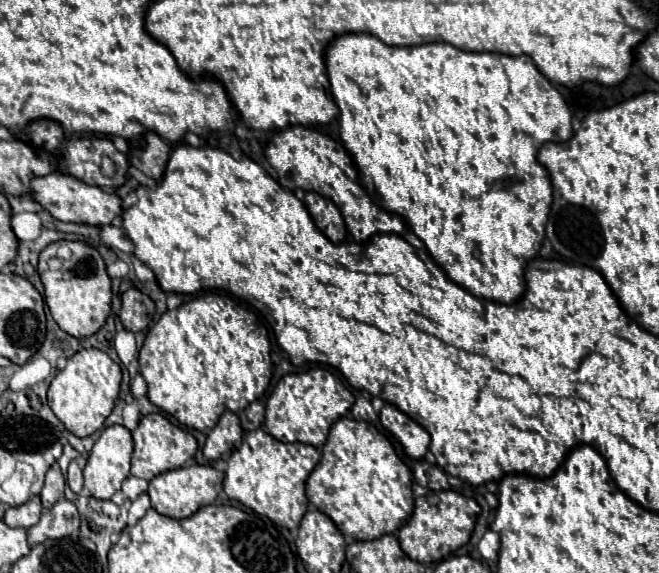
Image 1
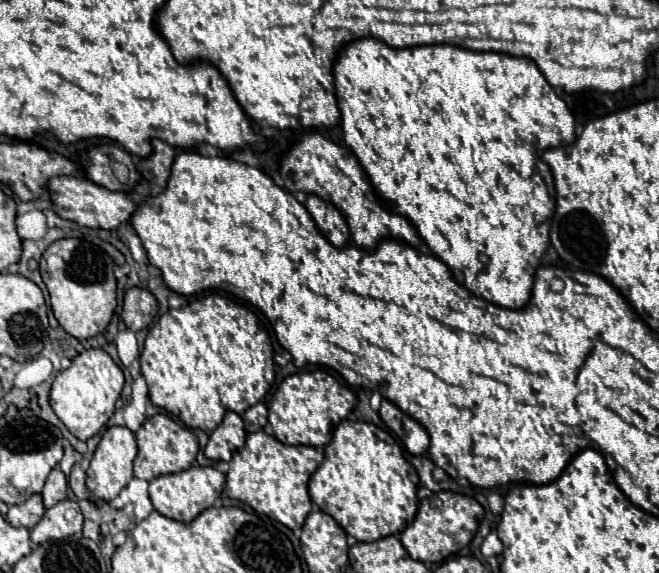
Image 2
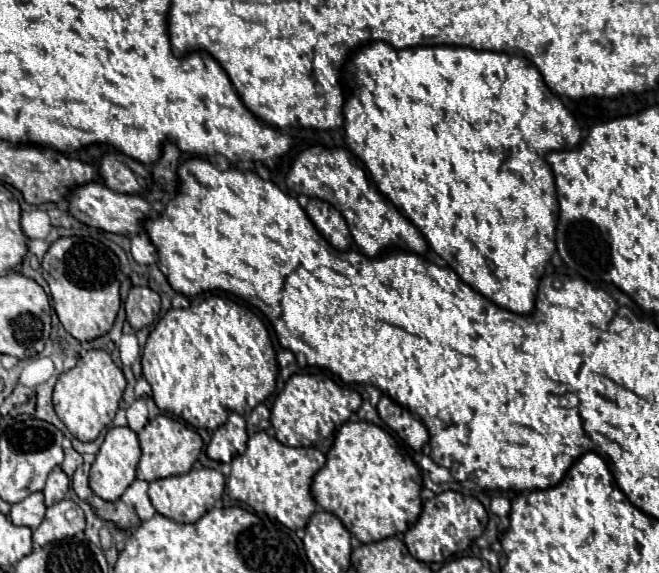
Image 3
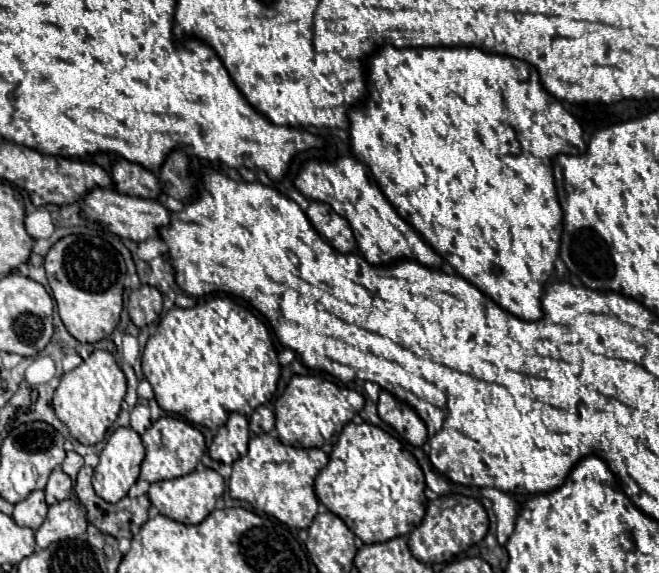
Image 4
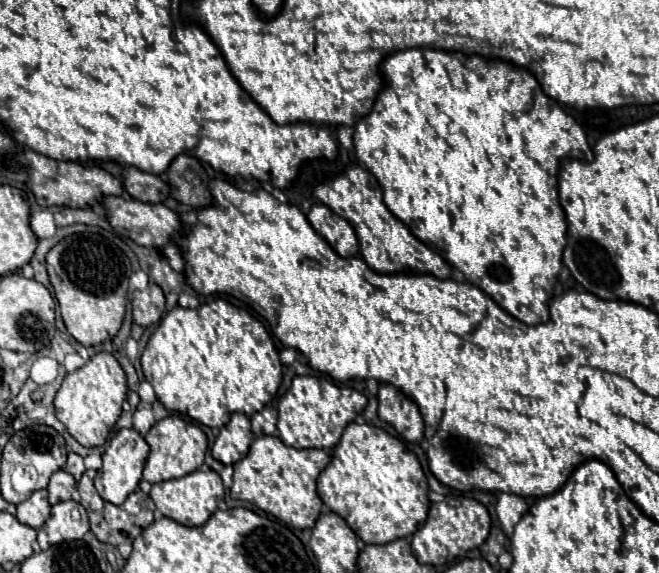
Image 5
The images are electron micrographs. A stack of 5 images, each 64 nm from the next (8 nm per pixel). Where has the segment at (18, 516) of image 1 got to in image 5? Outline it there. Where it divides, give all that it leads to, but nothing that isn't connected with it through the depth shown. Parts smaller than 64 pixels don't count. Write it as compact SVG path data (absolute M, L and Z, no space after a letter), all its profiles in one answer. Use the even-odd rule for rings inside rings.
M36 490L28 500L20 502L16 506L16 518L20 524L32 526L38 530L50 516L50 502L48 502L48 492L46 490Z

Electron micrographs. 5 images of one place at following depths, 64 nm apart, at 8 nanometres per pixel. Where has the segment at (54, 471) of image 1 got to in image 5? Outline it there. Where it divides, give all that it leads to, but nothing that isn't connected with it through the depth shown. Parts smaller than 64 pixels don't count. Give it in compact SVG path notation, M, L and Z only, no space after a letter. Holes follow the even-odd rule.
M56 470L50 478L48 488L46 488L48 490L48 502L56 504L56 502L62 502L62 500L70 500L74 486L76 486L76 480L68 472Z

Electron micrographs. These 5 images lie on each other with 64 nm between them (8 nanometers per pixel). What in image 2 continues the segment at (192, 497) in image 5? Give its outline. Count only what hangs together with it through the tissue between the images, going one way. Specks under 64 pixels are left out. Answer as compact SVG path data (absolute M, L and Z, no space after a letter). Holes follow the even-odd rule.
M190 466L188 470L154 478L150 482L150 500L154 510L158 510L162 516L178 520L178 522L190 522L202 510L214 506L216 498L220 496L224 488L224 482L226 482L226 476L212 466Z

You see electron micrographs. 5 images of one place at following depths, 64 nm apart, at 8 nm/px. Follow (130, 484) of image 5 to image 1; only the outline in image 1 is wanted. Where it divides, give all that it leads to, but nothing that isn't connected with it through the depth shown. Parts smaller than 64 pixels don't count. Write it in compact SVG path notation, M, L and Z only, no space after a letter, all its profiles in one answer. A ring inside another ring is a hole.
M108 426L102 430L100 438L92 446L92 452L88 456L88 462L84 466L84 488L90 492L90 496L98 500L110 500L114 492L120 490L122 482L130 476L130 458L132 458L134 442L130 430L124 426Z

